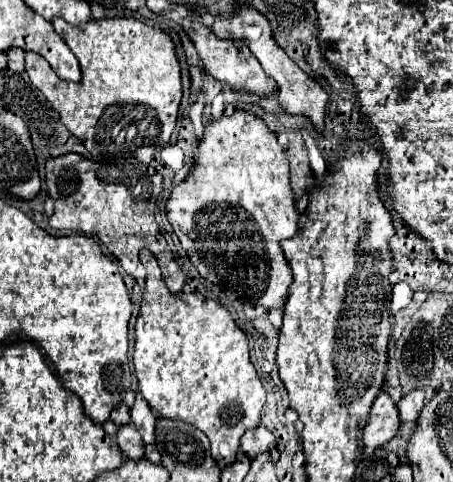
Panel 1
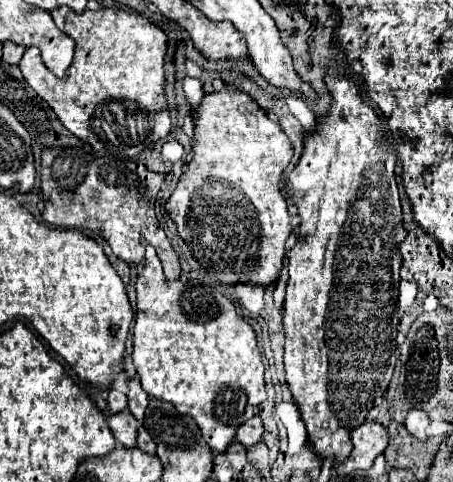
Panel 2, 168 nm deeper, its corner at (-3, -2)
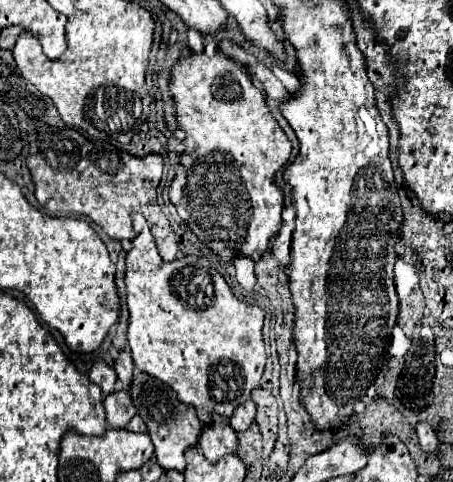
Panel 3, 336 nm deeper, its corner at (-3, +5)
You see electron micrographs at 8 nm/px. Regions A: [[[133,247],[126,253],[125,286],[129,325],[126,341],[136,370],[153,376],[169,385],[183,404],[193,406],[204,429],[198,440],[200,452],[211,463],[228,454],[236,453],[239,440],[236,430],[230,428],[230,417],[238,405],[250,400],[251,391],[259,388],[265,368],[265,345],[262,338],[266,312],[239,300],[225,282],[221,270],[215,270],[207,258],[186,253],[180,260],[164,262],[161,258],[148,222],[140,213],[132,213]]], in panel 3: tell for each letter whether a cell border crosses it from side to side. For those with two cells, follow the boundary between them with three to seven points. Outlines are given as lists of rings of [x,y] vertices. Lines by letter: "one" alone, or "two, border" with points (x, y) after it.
A: two, border (228, 420), (220, 415), (215, 415), (208, 426), (204, 425)

